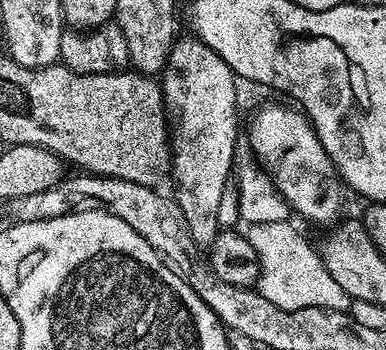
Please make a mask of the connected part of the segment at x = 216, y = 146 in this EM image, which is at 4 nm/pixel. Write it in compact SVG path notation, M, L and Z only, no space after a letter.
M195 35L187 36L181 36L173 45L162 74L164 108L174 126L174 136L170 141L170 177L176 180L174 199L186 219L190 239L197 249L208 251L222 232L218 223L218 207L224 189L230 185L232 164L236 161L238 78L217 53L210 51Z

